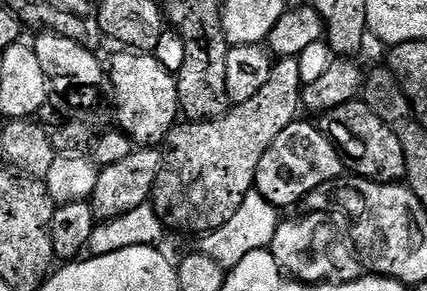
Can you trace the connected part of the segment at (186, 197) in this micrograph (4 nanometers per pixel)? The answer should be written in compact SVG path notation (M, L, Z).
M282 57L273 64L270 71L270 83L254 95L254 99L246 99L246 103L232 105L228 112L213 121L188 121L177 124L176 128L168 134L166 152L163 154L158 179L152 188L150 204L156 209L160 220L169 230L181 229L184 233L203 235L212 233L222 223L242 207L242 199L253 192L256 184L258 163L262 163L262 155L270 151L270 143L286 131L292 122L302 113L302 75L298 71L295 57Z

